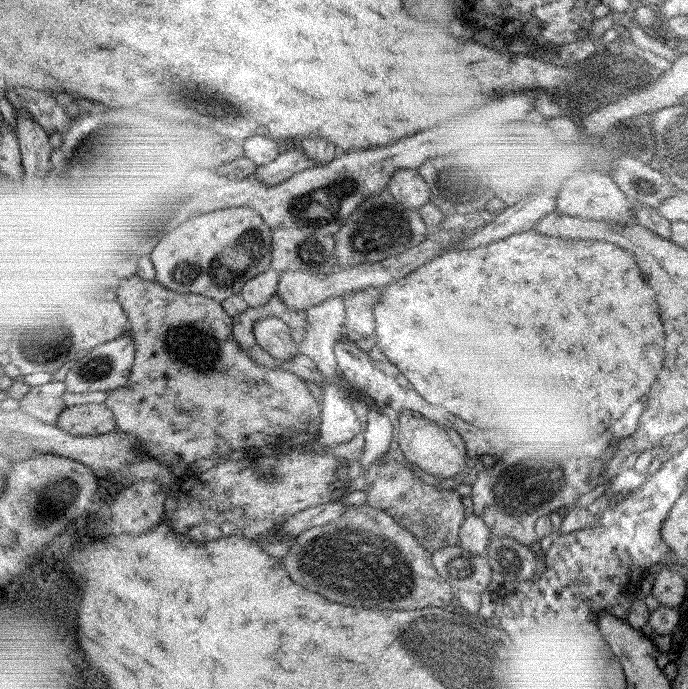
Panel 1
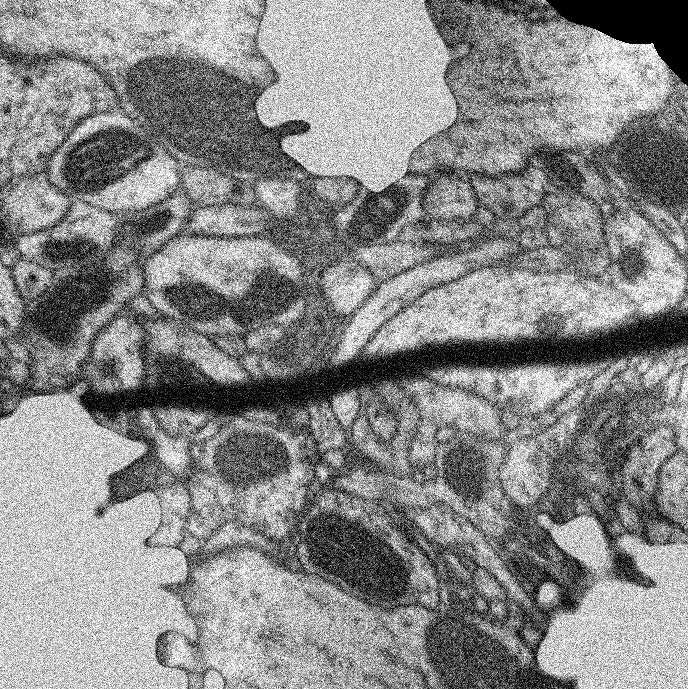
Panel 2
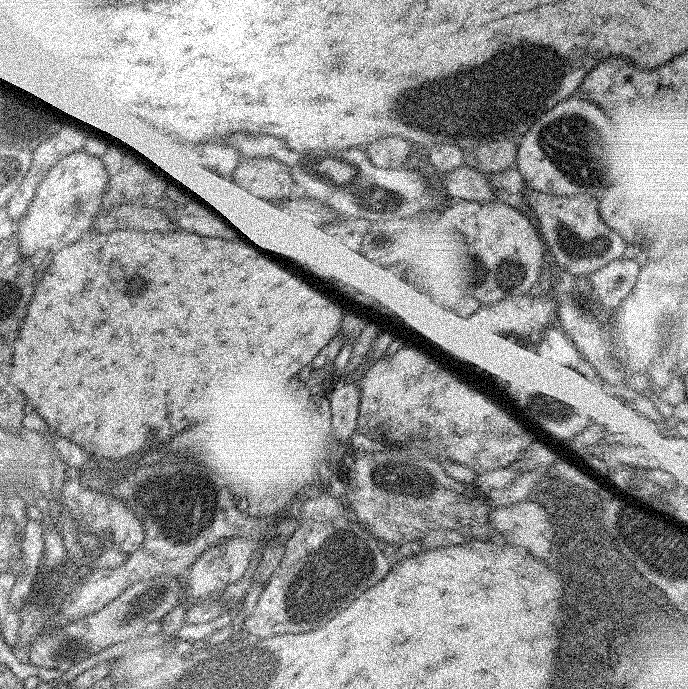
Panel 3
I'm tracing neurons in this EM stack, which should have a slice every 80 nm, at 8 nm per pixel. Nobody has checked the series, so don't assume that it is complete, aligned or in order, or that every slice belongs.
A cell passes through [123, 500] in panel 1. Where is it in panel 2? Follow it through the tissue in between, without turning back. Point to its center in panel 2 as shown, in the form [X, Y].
[167, 509]

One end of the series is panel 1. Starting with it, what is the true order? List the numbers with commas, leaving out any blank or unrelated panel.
1, 3, 2

